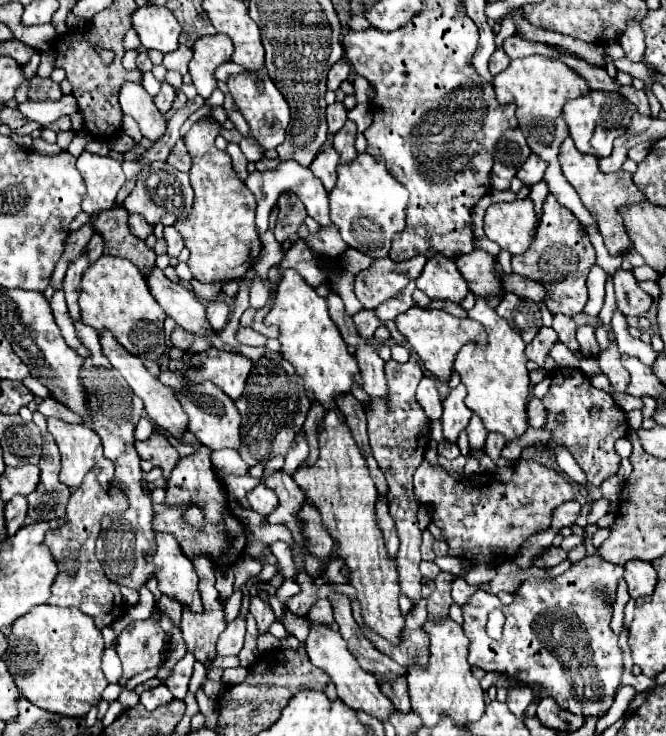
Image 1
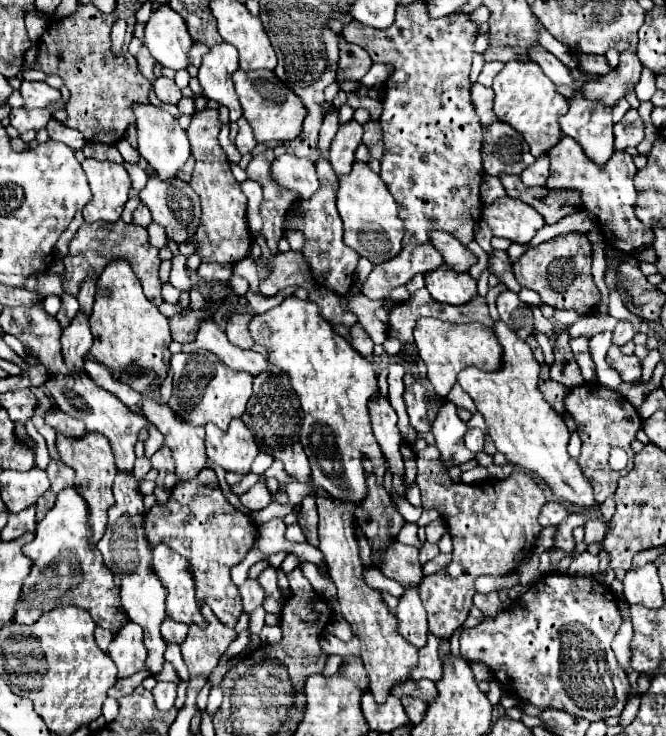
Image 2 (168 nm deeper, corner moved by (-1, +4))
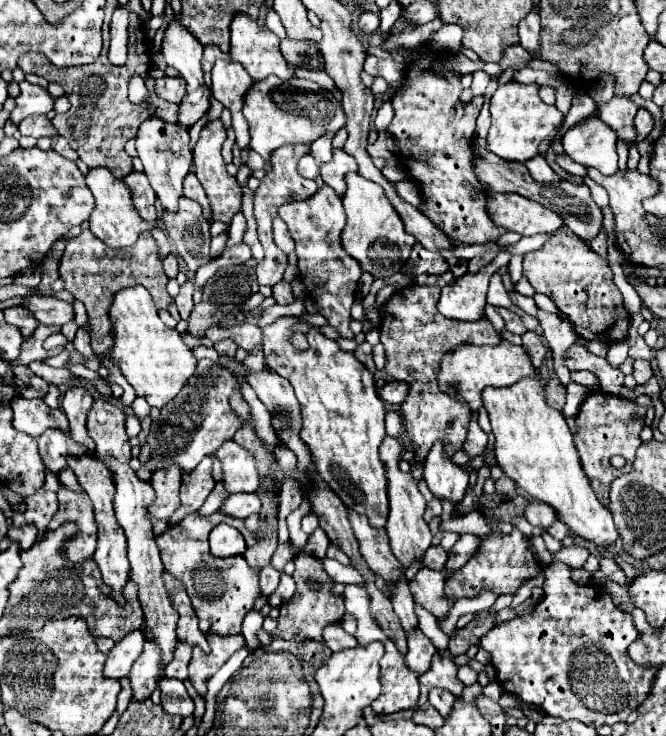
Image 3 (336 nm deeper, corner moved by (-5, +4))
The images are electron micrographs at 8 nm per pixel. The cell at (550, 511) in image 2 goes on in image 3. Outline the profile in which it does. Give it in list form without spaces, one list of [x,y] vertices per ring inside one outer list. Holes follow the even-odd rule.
[[[529,502],[523,516],[527,518],[527,522],[531,522],[537,528],[547,528],[549,524],[553,524],[557,520],[557,516],[553,514],[553,508],[549,508],[549,504],[543,502]]]

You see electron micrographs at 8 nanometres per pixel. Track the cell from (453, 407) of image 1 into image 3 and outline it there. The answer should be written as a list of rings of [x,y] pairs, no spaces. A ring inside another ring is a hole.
[[[437,442],[431,448],[423,464],[423,478],[427,480],[427,486],[435,498],[453,502],[453,514],[455,514],[467,492],[469,474],[461,466],[453,464],[449,458],[443,456],[441,442]]]

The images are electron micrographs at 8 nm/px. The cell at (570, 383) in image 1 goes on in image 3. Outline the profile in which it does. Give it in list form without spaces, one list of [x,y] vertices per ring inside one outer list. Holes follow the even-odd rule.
[[[589,394],[587,400],[581,404],[579,414],[575,418],[577,424],[577,432],[575,432],[575,448],[579,452],[581,458],[581,466],[599,498],[599,502],[603,506],[609,504],[609,490],[611,490],[611,482],[625,474],[635,458],[635,450],[641,446],[641,438],[639,432],[645,426],[643,416],[639,420],[631,420],[631,412],[639,412],[639,406],[633,400],[625,400],[619,396],[611,396],[611,394]],[[613,454],[621,454],[625,458],[625,468],[617,470],[611,466],[609,458]]]

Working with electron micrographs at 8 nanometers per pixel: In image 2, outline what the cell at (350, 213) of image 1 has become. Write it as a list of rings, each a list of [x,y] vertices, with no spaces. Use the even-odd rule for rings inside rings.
[[[355,162],[353,170],[339,178],[337,210],[345,226],[345,244],[359,256],[369,258],[373,264],[381,264],[401,252],[405,226],[399,218],[399,204],[393,200],[379,174],[375,174],[365,162]]]

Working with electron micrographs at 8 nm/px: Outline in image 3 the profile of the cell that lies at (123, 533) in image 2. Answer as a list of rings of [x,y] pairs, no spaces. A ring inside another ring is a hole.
[[[147,640],[143,654],[137,658],[137,662],[133,664],[133,668],[127,676],[131,682],[131,688],[133,688],[135,700],[147,700],[151,696],[151,692],[157,688],[159,662],[161,662],[159,646],[153,640]]]

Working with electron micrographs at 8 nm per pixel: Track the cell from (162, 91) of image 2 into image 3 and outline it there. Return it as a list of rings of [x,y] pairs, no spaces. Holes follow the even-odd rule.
[[[169,76],[169,78],[159,78],[155,82],[155,94],[167,102],[179,104],[185,96],[185,80],[181,76]]]

